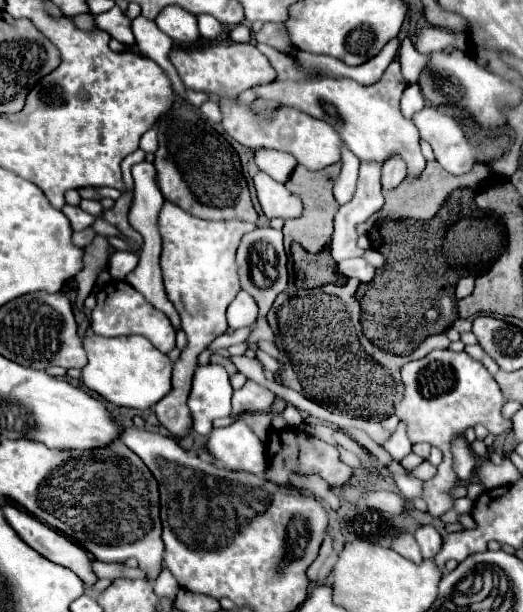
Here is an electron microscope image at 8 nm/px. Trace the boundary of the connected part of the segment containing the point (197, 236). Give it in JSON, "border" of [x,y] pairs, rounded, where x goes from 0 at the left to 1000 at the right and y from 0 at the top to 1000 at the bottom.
{"border":[[[314,330],[306,343],[306,382],[310,382],[310,454],[317,487],[333,497],[337,510],[348,523],[348,539],[359,549],[359,565],[348,572],[344,588],[333,592],[329,608],[329,634],[325,644],[314,647],[298,663],[294,673],[302,686],[337,712],[348,716],[359,709],[367,696],[367,680],[356,663],[367,611],[375,605],[379,578],[421,546],[436,539],[432,526],[432,503],[459,477],[455,458],[455,435],[451,435],[451,405],[467,382],[482,379],[489,366],[474,363],[394,363],[382,359],[344,337],[329,330]]]}

